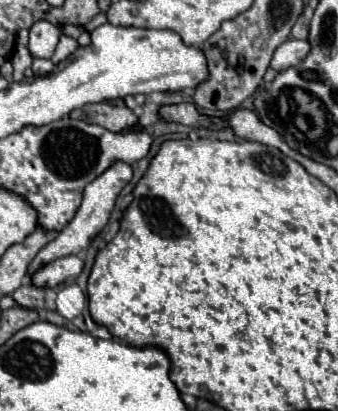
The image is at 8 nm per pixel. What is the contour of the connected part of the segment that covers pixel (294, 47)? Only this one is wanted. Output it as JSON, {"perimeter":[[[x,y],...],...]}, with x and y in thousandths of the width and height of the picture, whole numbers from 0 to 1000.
{"perimeter":[[[855,92],[849,102],[837,102],[837,107],[814,122],[808,146],[802,146],[802,165],[814,165],[814,170],[843,170],[843,165],[879,161],[885,151],[896,151],[896,146],[908,141],[914,127],[920,127],[914,97]]]}

